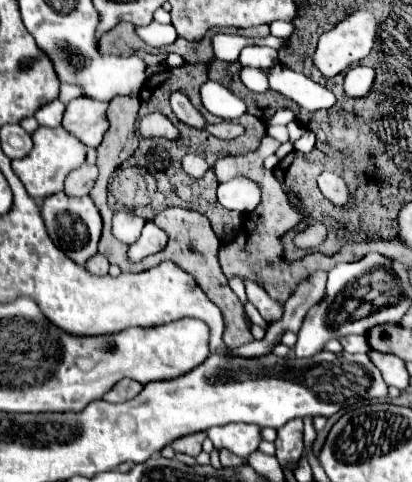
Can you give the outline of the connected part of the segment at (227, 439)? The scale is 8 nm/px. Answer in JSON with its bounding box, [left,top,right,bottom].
[208,423,262,459]

